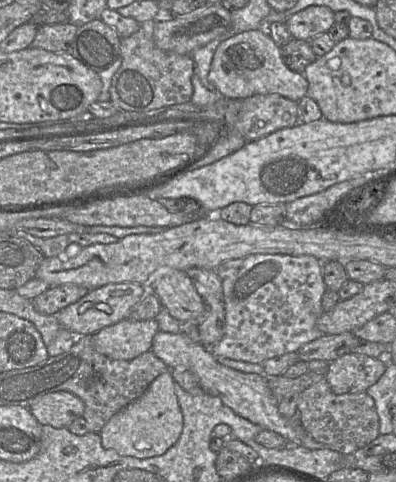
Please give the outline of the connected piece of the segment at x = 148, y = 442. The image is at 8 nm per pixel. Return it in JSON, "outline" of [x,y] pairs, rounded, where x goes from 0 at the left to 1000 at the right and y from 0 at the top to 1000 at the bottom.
{"outline":[[[429,766],[396,780],[341,832],[285,861],[253,894],[255,921],[306,946],[369,952],[414,942],[452,911],[462,861]]]}

